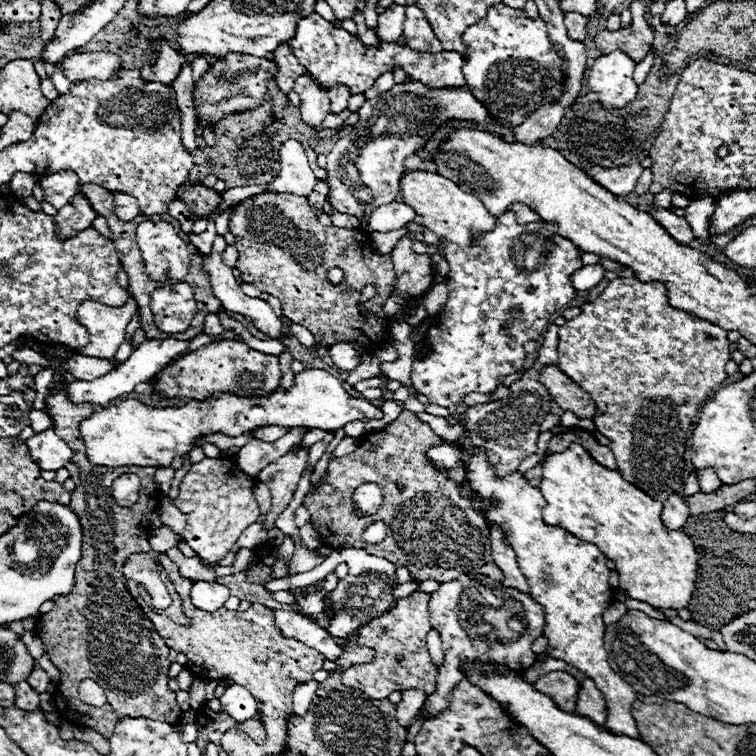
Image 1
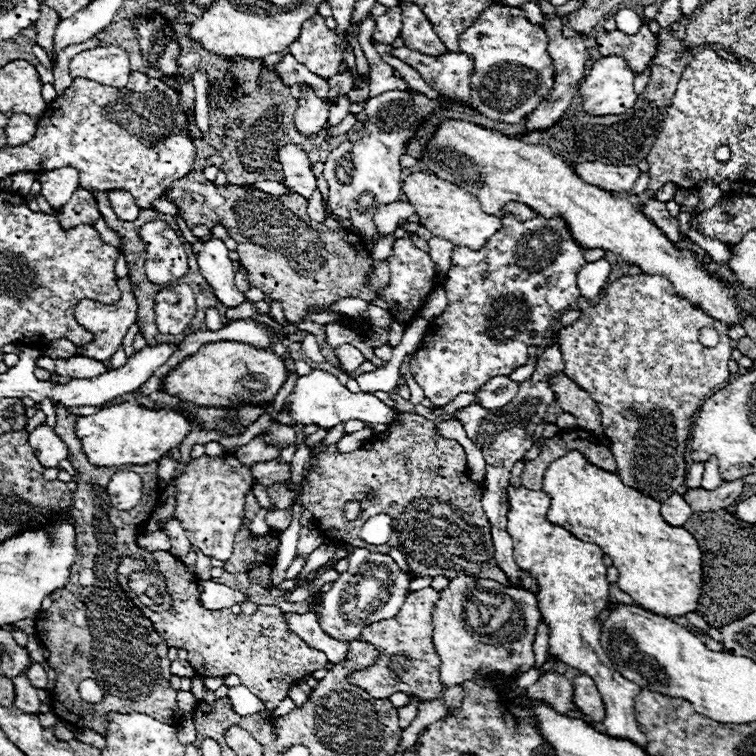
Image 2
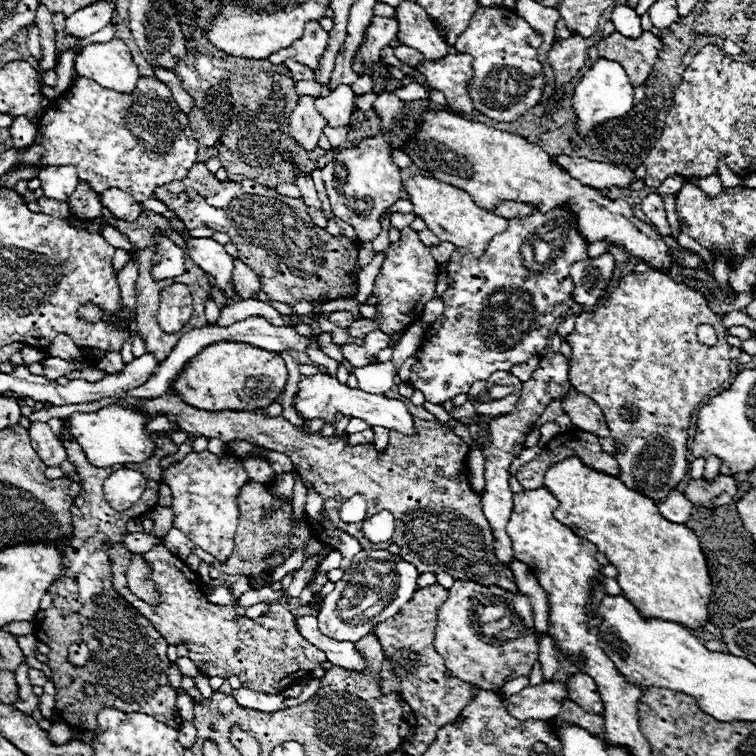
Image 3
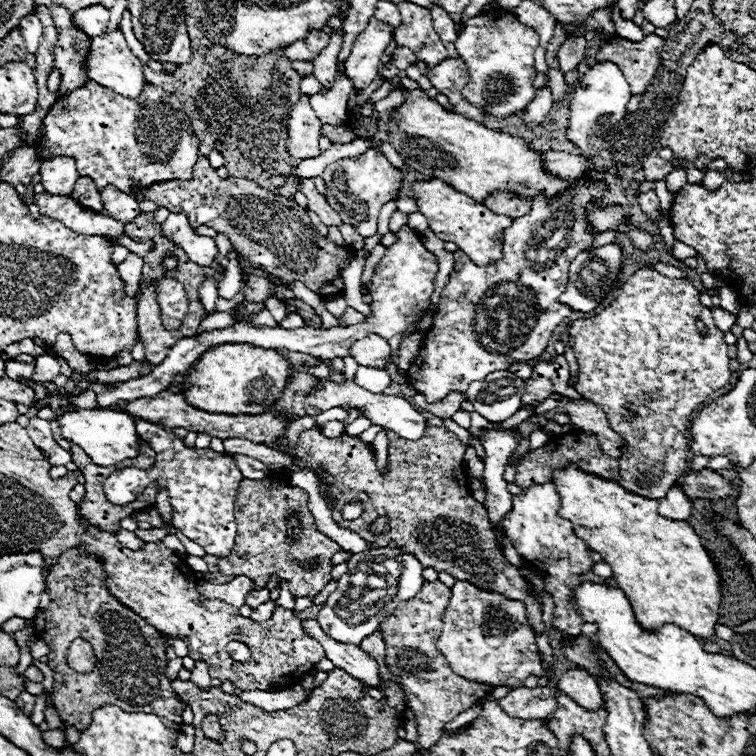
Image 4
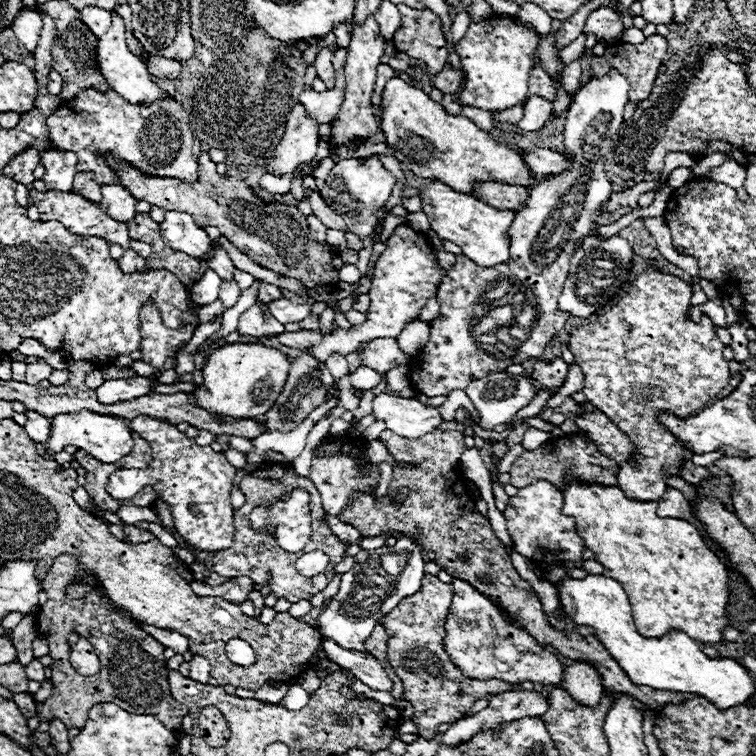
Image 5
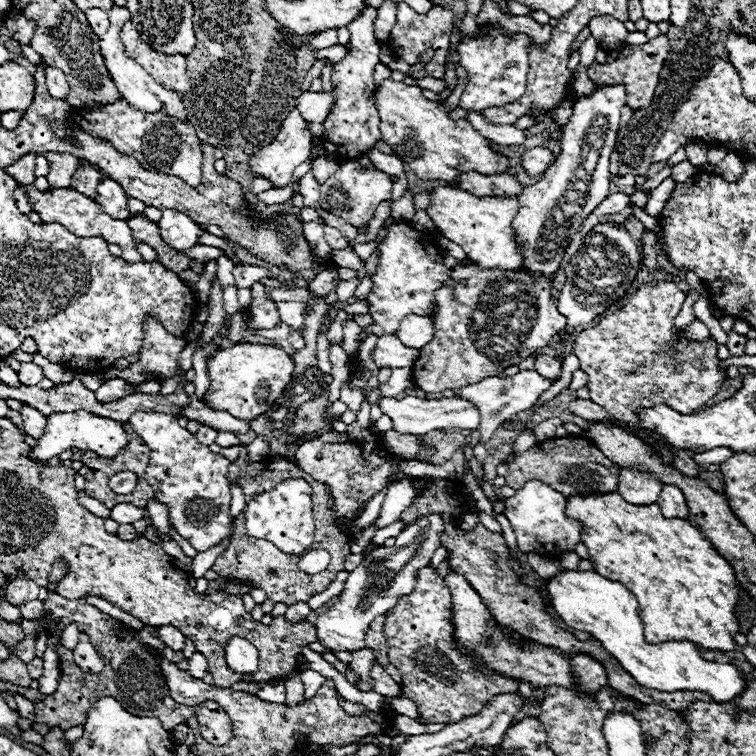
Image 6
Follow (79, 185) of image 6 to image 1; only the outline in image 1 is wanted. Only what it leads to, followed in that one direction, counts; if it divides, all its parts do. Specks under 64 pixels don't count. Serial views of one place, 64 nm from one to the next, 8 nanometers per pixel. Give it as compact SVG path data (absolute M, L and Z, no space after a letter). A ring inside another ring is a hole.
M78 192L66 206L58 210L54 220L58 222L58 234L62 234L62 238L72 238L78 230L92 226L92 220L96 216L98 214L92 208L90 200L82 192Z

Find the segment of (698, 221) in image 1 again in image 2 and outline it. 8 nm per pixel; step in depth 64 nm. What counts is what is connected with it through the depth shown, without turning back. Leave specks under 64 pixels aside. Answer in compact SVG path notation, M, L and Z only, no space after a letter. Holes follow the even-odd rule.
M704 180L700 188L700 198L702 198L702 208L710 208L722 198L722 190L718 184L714 184L714 180ZM692 224L688 236L690 236L690 238L692 238L700 248L704 248L704 250L712 256L712 260L714 260L716 264L728 264L730 250L728 250L726 244L722 244L720 240L712 240L712 238L704 238L704 236L700 236L696 224Z

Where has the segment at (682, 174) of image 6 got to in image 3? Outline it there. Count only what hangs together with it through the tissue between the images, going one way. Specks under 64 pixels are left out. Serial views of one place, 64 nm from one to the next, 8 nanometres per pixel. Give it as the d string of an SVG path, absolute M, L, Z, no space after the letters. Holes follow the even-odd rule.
M672 174L672 176L668 176L664 182L662 182L662 186L656 190L660 196L666 196L666 194L676 194L682 186L684 186L684 178L682 176L678 176L678 174Z

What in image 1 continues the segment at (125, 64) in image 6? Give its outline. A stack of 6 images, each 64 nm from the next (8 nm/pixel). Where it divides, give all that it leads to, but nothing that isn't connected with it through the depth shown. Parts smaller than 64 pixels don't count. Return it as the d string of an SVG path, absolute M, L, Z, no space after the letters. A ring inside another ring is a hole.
M104 50L82 52L82 54L74 54L72 58L64 60L64 74L70 82L90 80L90 78L108 80L120 68L122 68L120 56L112 52L104 52Z

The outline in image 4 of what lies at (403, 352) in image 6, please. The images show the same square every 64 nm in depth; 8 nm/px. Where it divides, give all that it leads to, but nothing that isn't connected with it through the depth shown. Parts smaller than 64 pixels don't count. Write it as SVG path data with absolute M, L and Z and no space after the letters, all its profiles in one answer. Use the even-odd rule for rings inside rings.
M368 336L362 340L358 340L358 342L352 346L350 356L352 356L360 366L386 368L386 366L388 366L388 358L392 356L392 348L390 348L388 340L378 338L378 336Z

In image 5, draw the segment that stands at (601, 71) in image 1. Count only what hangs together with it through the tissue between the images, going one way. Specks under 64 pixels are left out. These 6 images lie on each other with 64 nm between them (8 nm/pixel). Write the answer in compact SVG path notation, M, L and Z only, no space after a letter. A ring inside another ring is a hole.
M610 70L608 76L604 78L588 78L588 82L572 96L572 104L570 104L570 110L568 110L568 116L566 116L566 126L564 126L564 146L566 146L566 156L568 158L574 158L574 164L570 170L562 170L558 174L548 174L544 176L544 180L540 180L534 188L534 200L528 200L528 204L524 208L518 210L512 226L510 226L510 262L508 264L502 264L502 266L494 266L494 268L482 268L482 266L468 266L468 258L466 256L456 256L456 264L448 270L446 278L442 280L442 284L438 286L438 302L440 302L440 316L434 318L430 322L430 340L428 344L414 356L412 360L412 368L410 368L410 384L412 388L416 388L418 392L434 398L434 396L442 396L442 394L448 394L452 390L464 390L470 382L478 380L478 378L484 378L486 374L494 374L494 372L504 372L512 362L512 358L520 358L520 360L530 360L530 358L538 358L544 348L552 342L552 338L566 326L566 320L568 320L568 314L566 312L560 312L558 310L558 296L562 292L562 286L564 286L564 280L568 276L568 264L570 264L570 258L574 256L574 248L576 248L576 242L578 238L584 238L588 234L594 234L598 230L598 226L592 226L592 214L598 210L598 206L602 202L608 200L608 196L612 194L612 182L608 180L606 172L604 172L604 160L606 160L606 154L608 150L612 148L612 136L620 130L620 124L622 124L622 112L624 112L624 106L628 102L628 82L626 78L622 78L616 70Z

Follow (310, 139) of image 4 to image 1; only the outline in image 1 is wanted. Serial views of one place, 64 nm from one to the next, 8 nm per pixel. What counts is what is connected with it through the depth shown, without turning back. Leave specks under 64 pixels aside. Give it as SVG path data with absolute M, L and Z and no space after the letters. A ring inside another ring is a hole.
M302 76L296 80L296 92L300 94L300 117L310 128L320 128L324 118L330 114L330 100L326 98L326 90L318 90L318 86Z

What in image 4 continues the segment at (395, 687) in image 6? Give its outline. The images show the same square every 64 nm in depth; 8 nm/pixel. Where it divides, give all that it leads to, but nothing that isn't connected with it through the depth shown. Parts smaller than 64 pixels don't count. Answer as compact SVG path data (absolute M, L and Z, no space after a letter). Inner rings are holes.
M306 620L302 622L302 626L306 626L306 632L312 638L318 638L318 642L322 642L326 658L332 660L336 668L346 670L350 676L354 676L370 688L378 688L382 684L378 664L370 654L364 654L364 650L360 650L358 646L342 646L340 642L334 642L334 638L328 638L322 632L316 620Z

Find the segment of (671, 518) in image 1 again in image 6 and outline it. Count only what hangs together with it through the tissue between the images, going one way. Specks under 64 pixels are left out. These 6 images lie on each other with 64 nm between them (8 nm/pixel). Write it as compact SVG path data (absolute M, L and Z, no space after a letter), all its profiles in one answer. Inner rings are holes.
M672 484L662 486L662 494L658 496L656 504L660 506L664 518L672 518L672 516L674 518L686 518L688 516L688 506L686 506L684 494Z

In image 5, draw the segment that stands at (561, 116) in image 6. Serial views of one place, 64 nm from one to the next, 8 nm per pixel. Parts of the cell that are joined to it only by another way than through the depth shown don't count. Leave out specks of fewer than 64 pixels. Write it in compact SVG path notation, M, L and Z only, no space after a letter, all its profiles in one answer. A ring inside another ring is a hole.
M558 86L558 98L556 98L556 102L552 106L554 106L554 114L558 114L558 116L568 110L568 106L570 106L570 94L562 86Z

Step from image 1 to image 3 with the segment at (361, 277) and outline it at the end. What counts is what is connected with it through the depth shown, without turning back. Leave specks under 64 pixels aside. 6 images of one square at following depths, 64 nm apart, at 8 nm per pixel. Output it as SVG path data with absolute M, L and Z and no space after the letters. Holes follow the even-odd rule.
M196 162L194 170L190 170L182 182L158 186L152 196L180 216L190 230L208 226L228 234L238 246L238 258L258 274L262 290L276 302L328 302L356 290L356 286L350 284L348 272L356 264L358 242L350 242L344 236L334 238L314 226L302 198L282 196L252 180L220 182L206 168L206 162Z

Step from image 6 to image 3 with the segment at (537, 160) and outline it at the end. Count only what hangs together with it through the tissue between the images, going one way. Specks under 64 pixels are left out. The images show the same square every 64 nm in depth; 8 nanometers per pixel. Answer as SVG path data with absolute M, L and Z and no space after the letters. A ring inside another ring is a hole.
M552 156L558 166L562 170L566 170L572 178L576 178L578 182L582 184L588 184L592 188L610 188L610 186L618 186L618 188L624 188L624 186L630 186L632 184L632 178L634 178L634 172L630 170L622 170L618 166L606 166L606 164L596 164L592 160L586 160L586 158L570 158L570 156Z

